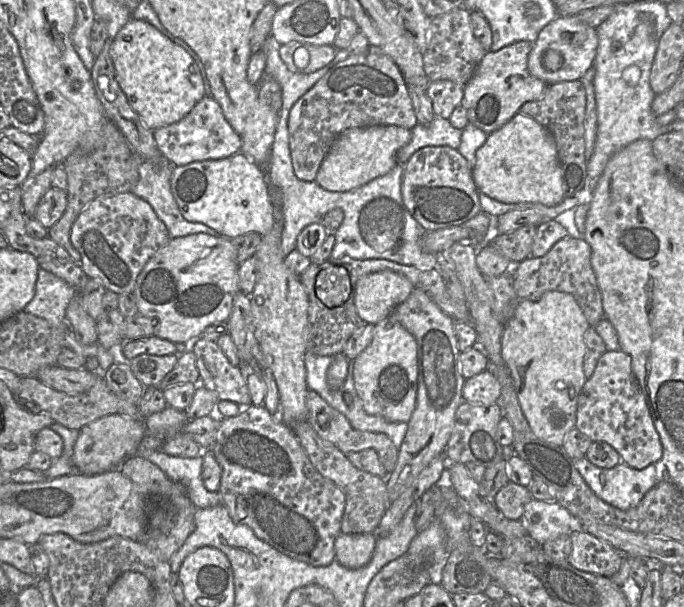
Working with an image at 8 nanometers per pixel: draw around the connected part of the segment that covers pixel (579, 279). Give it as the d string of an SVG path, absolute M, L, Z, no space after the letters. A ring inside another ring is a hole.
M565 237L544 256L528 257L512 268L513 287L520 300L538 301L548 291L571 294L591 327L605 317L602 295L591 265L591 247L584 238Z

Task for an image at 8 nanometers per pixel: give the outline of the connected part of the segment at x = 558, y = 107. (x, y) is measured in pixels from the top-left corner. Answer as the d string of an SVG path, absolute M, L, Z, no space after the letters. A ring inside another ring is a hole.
M573 80L548 85L544 95L535 101L526 102L519 113L536 120L554 137L559 162L564 198L574 197L582 191L587 177L585 158L585 113L586 91L581 80Z

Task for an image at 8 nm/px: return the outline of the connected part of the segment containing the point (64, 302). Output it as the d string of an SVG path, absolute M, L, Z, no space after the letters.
M40 268L35 295L23 310L57 326L66 323L66 309L77 294L66 281Z

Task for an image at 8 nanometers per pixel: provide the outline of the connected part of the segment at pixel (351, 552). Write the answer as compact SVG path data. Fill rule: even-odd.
M375 533L344 534L335 540L335 560L349 569L358 569L369 563L375 550Z

